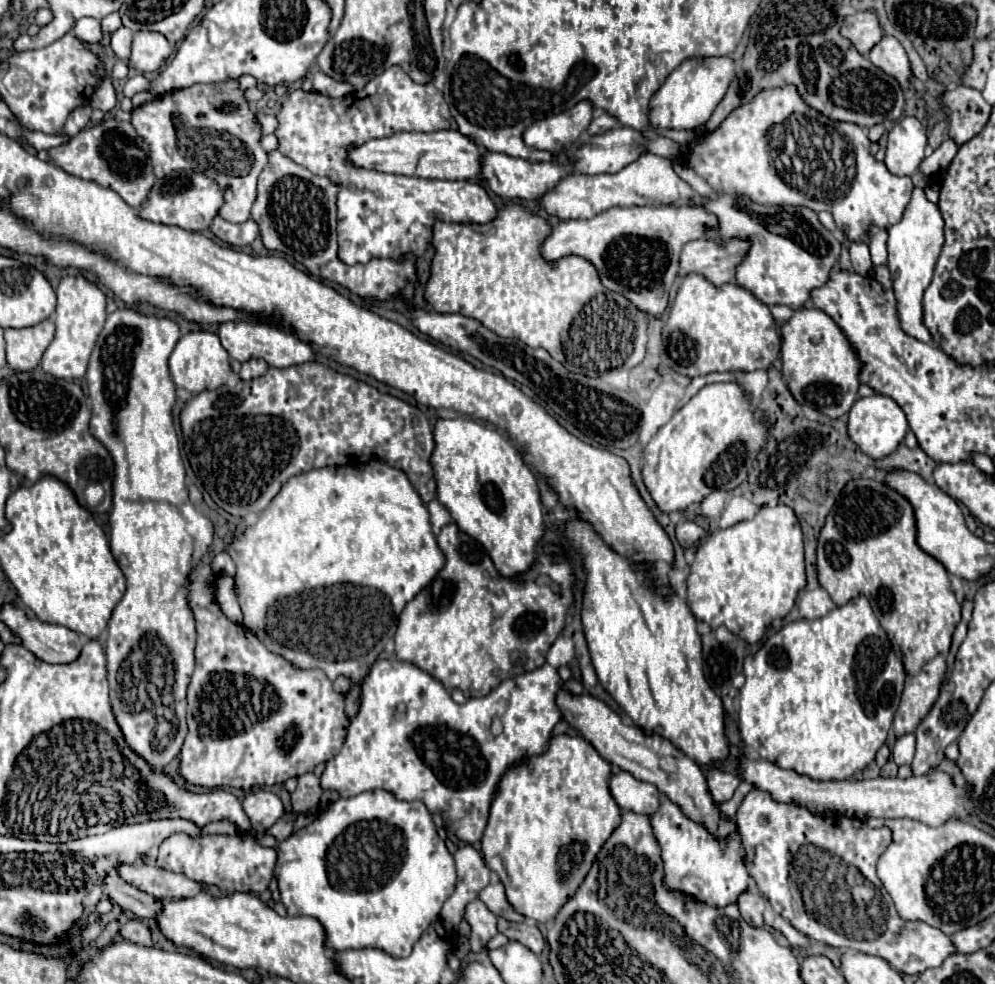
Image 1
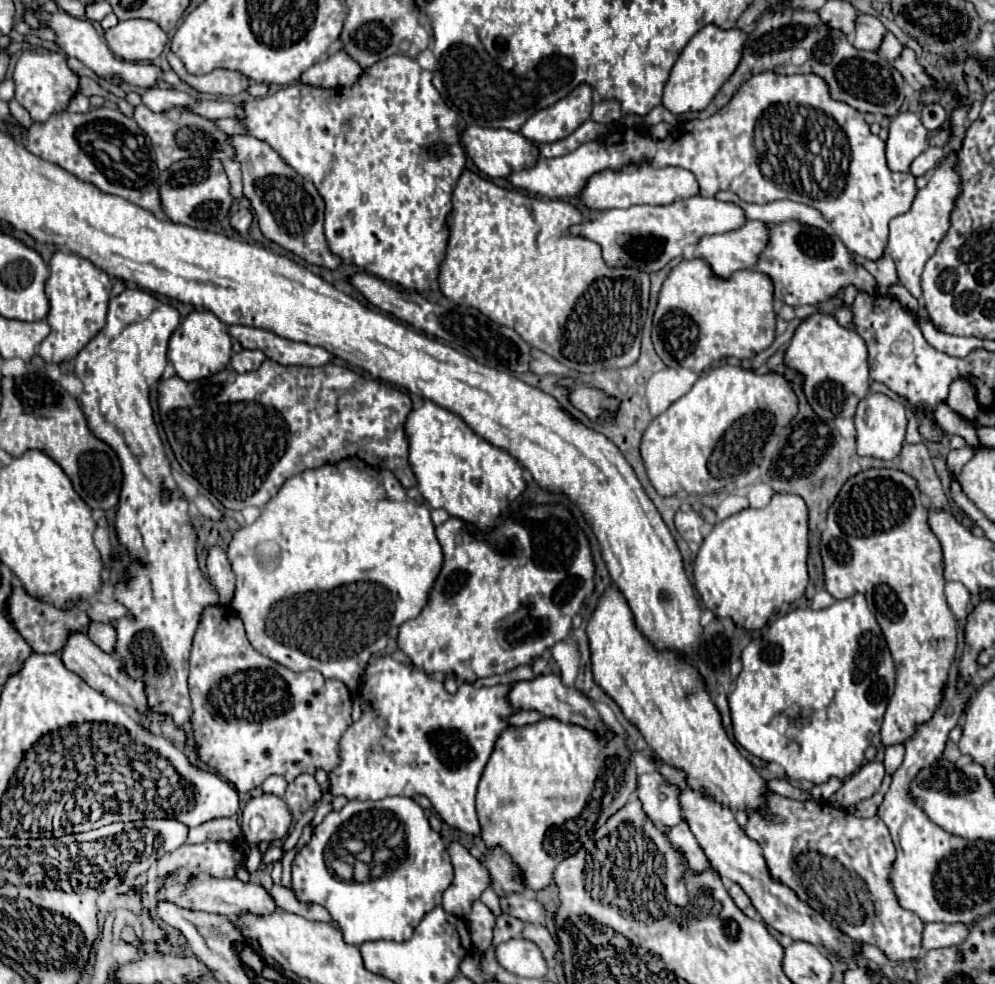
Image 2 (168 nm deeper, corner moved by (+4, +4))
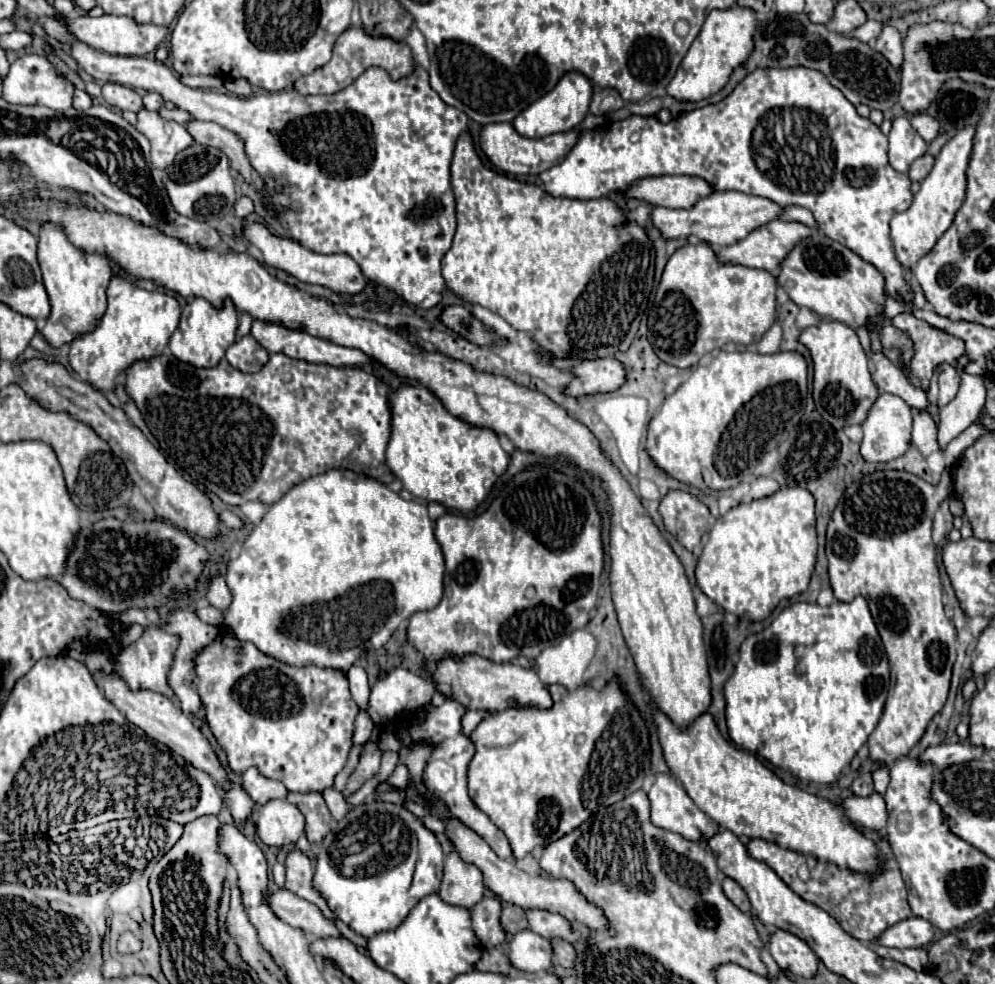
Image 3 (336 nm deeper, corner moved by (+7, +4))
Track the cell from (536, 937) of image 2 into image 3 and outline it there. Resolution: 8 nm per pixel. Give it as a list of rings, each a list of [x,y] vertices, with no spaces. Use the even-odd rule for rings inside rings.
[[[551,940],[551,946],[553,946],[555,960],[563,968],[573,968],[573,964],[575,964],[575,948],[573,948],[573,944],[563,942],[563,940]]]

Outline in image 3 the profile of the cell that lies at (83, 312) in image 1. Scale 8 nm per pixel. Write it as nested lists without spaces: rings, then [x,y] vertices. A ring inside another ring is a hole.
[[[43,222],[39,230],[39,244],[37,244],[37,258],[43,272],[43,282],[51,300],[51,314],[45,322],[45,328],[41,330],[43,336],[51,346],[61,346],[65,342],[71,342],[75,336],[85,334],[97,326],[97,318],[107,308],[105,290],[113,276],[109,258],[105,254],[89,254],[85,250],[79,250],[67,240],[65,230],[59,224]]]

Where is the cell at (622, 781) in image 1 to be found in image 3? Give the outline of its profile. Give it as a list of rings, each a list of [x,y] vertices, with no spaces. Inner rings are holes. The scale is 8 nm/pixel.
[[[657,774],[657,780],[649,790],[649,800],[651,800],[651,822],[659,828],[677,832],[691,842],[707,842],[719,832],[719,826],[695,806],[695,802],[685,792],[683,784],[673,774]]]

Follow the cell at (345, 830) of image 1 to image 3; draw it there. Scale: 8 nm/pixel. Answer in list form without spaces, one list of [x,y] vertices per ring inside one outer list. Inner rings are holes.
[[[367,802],[353,808],[343,822],[339,822],[339,828],[335,828],[319,846],[315,866],[315,886],[323,892],[331,910],[341,922],[365,938],[395,930],[423,896],[439,892],[441,876],[443,850],[435,834],[409,810],[389,802]],[[341,838],[345,838],[343,846],[353,846],[363,854],[361,864],[355,868],[353,876],[347,878],[343,878],[339,868],[341,854],[337,846]]]

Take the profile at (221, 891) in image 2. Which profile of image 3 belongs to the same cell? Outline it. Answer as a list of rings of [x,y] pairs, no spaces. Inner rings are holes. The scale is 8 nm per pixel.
[[[277,890],[275,894],[271,894],[271,908],[273,912],[283,918],[287,924],[301,928],[305,932],[315,934],[317,938],[331,938],[331,936],[341,936],[339,928],[321,914],[321,910],[299,898],[297,894],[291,894],[291,890]]]

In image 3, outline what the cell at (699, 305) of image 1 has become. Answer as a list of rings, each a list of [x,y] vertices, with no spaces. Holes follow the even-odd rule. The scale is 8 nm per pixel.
[[[707,242],[699,244],[685,244],[681,246],[667,262],[663,270],[661,284],[657,288],[655,304],[649,314],[647,326],[649,326],[649,342],[655,350],[655,354],[677,368],[693,368],[703,354],[709,354],[715,348],[721,348],[729,342],[733,344],[753,344],[761,340],[761,336],[771,328],[775,322],[775,290],[777,280],[767,270],[747,268],[739,264],[723,264],[719,262],[719,256]]]

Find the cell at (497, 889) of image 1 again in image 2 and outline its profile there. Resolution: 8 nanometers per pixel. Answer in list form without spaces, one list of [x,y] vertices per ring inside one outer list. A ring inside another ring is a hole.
[[[508,894],[500,898],[502,912],[508,916],[514,916],[522,922],[532,922],[532,924],[544,924],[544,908],[538,904],[532,896],[524,894]]]

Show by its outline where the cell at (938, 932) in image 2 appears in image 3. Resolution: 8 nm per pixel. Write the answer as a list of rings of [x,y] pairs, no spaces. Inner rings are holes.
[[[919,916],[905,918],[903,922],[889,926],[883,934],[879,934],[879,938],[875,938],[877,944],[891,948],[921,948],[927,946],[931,940],[933,926]]]

